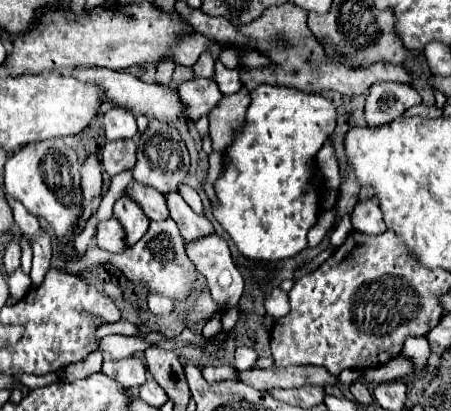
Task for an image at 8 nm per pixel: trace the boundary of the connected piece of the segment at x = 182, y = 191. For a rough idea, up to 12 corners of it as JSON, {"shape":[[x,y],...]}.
{"shape":[[179,185],[177,193],[195,213],[203,213],[201,197],[189,185]]}

